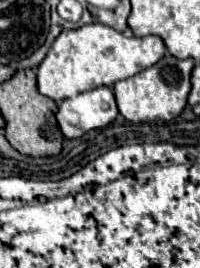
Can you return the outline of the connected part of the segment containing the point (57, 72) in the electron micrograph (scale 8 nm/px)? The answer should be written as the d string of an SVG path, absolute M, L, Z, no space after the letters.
M85 24L77 30L63 30L37 68L37 88L43 96L59 104L79 92L113 86L119 80L135 76L159 62L165 50L167 48L159 36L125 36L103 24Z

